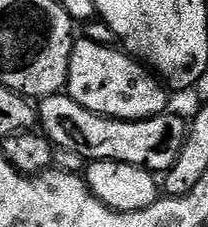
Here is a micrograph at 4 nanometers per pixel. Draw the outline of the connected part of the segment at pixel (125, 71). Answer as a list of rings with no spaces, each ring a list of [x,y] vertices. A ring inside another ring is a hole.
[[[84,38],[74,43],[67,95],[75,98],[79,106],[87,106],[87,110],[95,114],[116,120],[146,120],[170,107],[168,94],[166,85],[156,75],[150,74],[146,65],[128,51],[108,44],[96,44]]]

